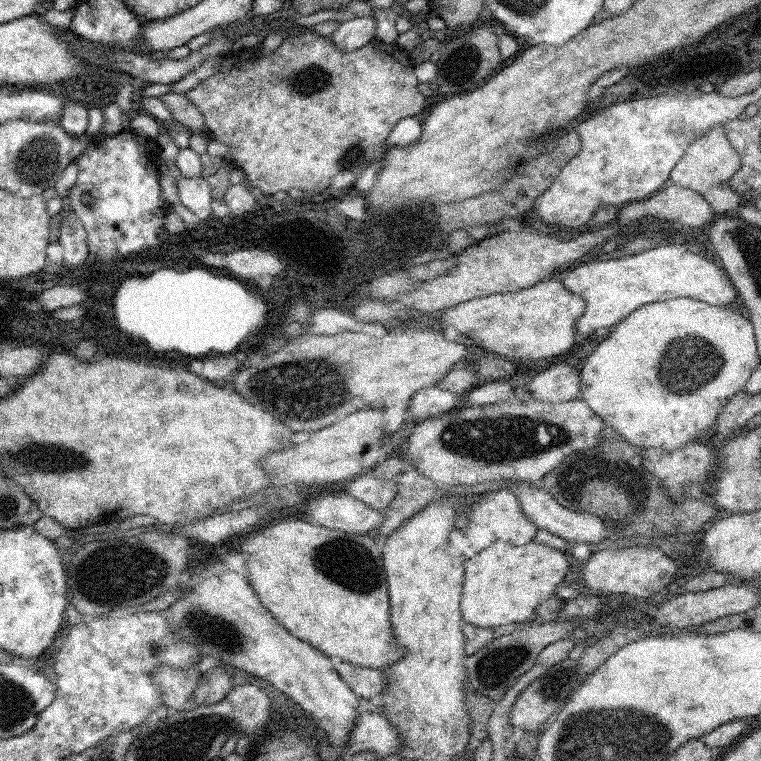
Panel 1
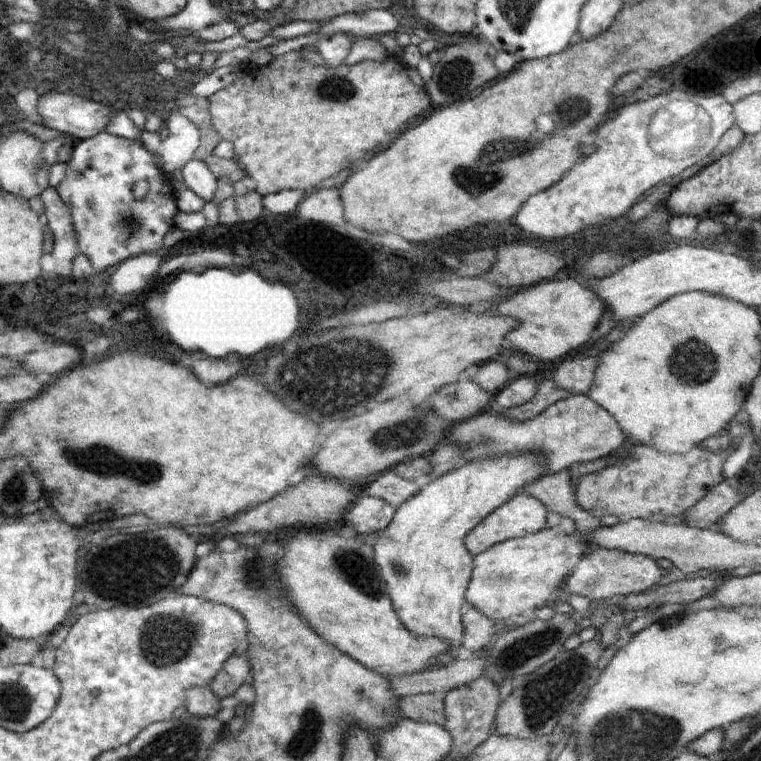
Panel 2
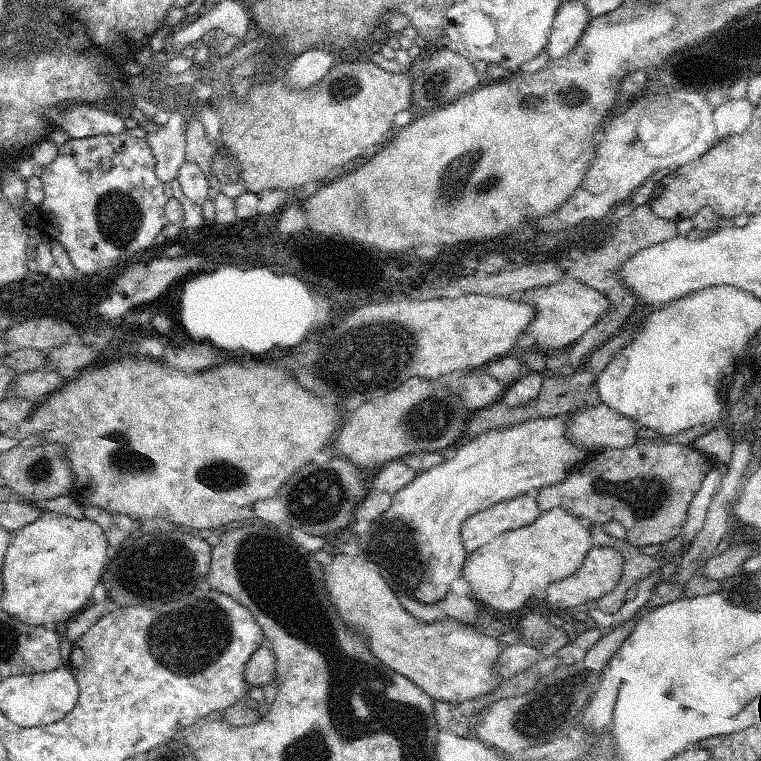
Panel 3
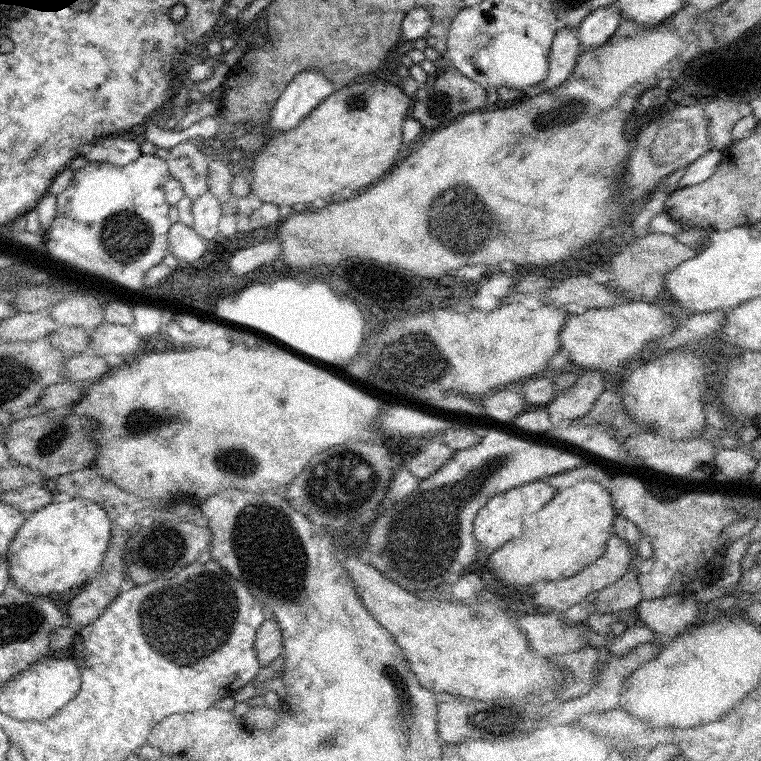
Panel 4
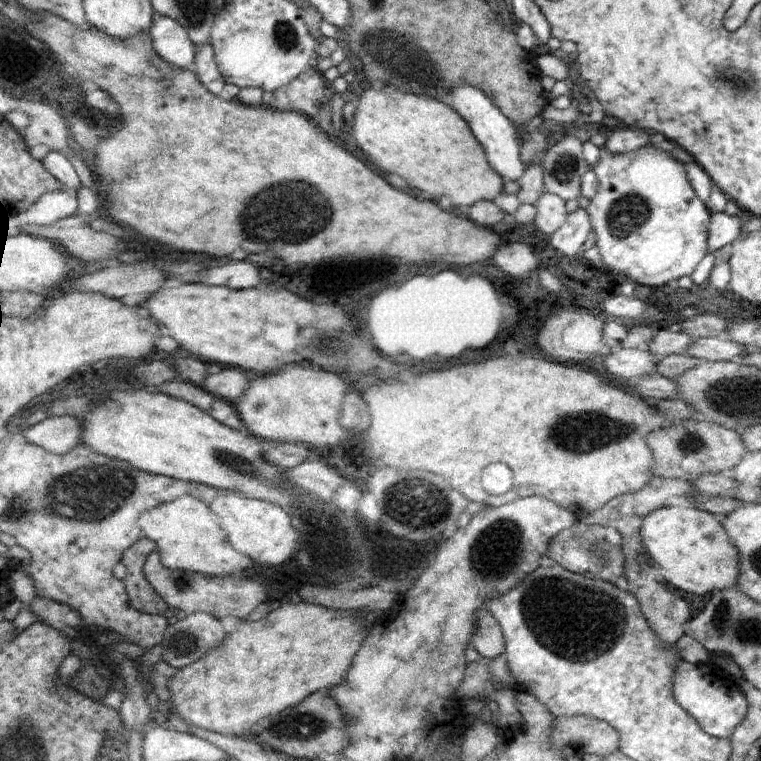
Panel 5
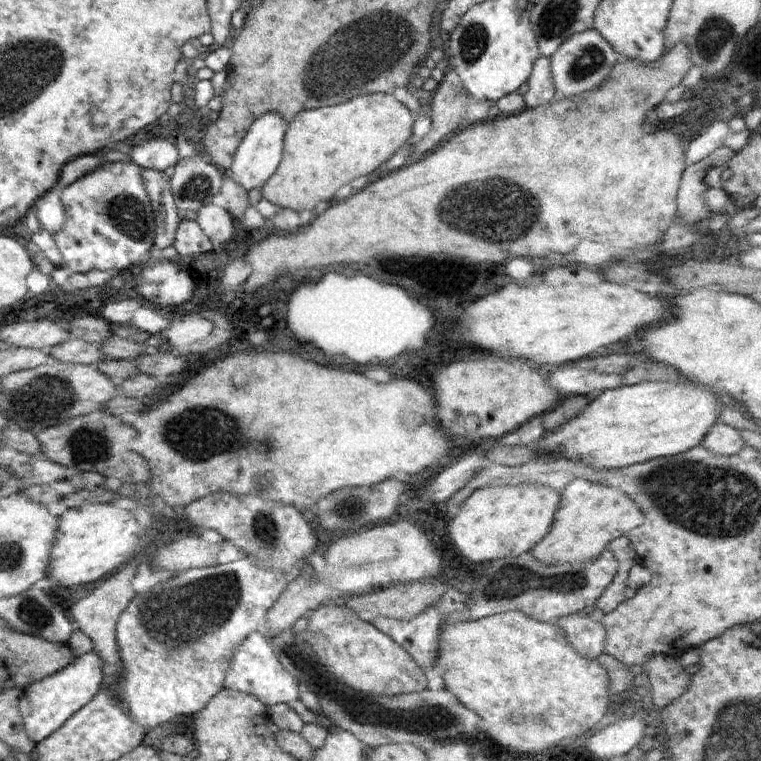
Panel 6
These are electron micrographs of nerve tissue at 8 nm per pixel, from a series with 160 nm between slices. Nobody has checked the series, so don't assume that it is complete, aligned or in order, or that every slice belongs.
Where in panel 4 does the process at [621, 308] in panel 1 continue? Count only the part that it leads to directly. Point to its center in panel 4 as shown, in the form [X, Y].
[734, 268]

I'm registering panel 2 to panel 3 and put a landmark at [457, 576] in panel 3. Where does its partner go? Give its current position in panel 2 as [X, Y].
[468, 580]

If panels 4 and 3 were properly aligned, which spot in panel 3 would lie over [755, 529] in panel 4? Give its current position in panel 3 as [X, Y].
[738, 545]

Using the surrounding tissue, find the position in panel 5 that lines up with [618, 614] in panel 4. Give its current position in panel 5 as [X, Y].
[145, 625]

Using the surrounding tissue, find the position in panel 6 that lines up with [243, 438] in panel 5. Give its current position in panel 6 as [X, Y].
[517, 438]

